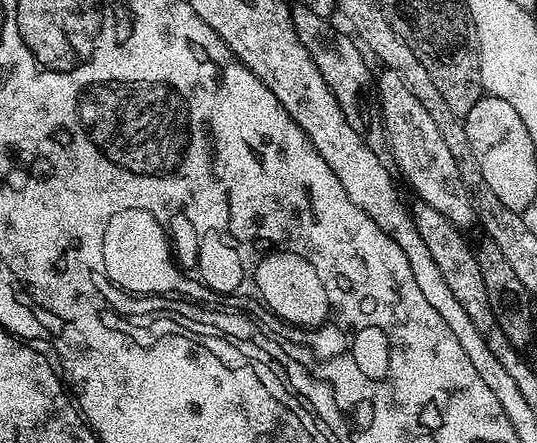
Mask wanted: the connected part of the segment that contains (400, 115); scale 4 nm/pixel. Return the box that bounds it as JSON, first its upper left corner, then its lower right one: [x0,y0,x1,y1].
[375,68,475,228]

